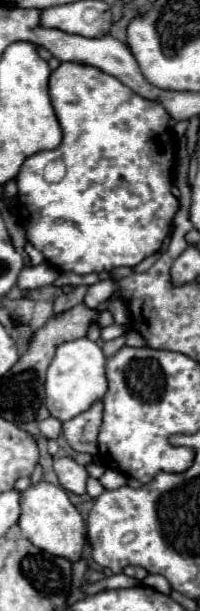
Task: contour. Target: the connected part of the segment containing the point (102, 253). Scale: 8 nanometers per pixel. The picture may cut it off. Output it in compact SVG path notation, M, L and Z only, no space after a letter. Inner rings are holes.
M63 62L55 72L51 72L49 78L49 96L55 108L55 114L59 118L61 130L63 130L63 142L53 150L41 150L33 156L29 156L19 174L17 174L17 186L19 186L19 206L21 206L21 222L25 226L27 240L37 246L37 250L43 252L47 262L51 262L59 272L75 272L75 274L89 274L89 272L111 272L121 266L137 266L143 258L151 256L155 250L163 246L163 240L167 238L173 216L179 208L177 198L171 194L171 178L173 178L173 160L175 160L175 144L169 132L169 114L167 110L153 100L145 100L131 92L123 82L115 80L113 76L107 76L91 66L81 66L73 62Z

